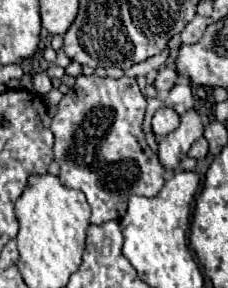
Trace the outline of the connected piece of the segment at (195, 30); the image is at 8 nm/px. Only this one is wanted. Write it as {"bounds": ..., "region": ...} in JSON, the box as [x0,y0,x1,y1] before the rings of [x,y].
{"bounds":[180,16,208,44],"region":[[[194,16],[194,20],[180,32],[180,38],[182,38],[182,44],[196,44],[200,38],[202,38],[202,34],[204,34],[204,30],[206,30],[206,26],[208,26],[208,18],[204,18],[204,16]]]}

